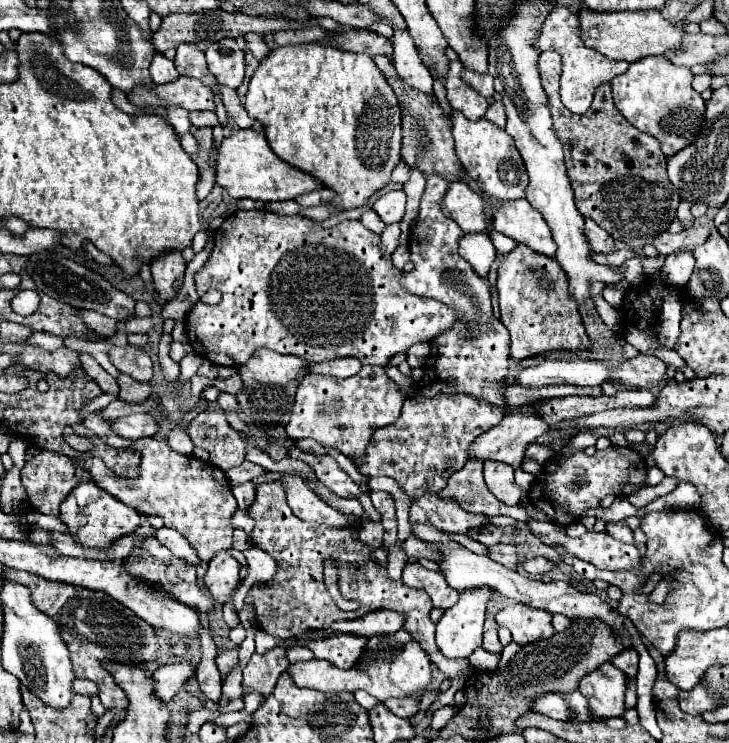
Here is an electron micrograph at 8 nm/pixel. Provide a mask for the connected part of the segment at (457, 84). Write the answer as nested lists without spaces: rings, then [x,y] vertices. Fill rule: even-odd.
[[[460,60],[450,62],[450,70],[446,76],[446,92],[448,92],[446,98],[450,106],[454,110],[460,110],[468,120],[478,120],[484,116],[488,108],[488,100],[462,80],[462,72],[464,72],[464,64]]]

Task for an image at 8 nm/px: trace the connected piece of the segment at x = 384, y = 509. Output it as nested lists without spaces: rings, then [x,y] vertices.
[[[370,492],[374,508],[382,516],[382,526],[384,526],[384,548],[396,544],[396,510],[394,510],[394,498],[388,492]]]

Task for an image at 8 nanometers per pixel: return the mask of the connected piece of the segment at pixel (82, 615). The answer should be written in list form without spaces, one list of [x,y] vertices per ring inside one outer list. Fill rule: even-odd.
[[[4,568],[4,578],[30,588],[32,604],[40,612],[56,620],[62,640],[72,654],[74,674],[78,678],[88,678],[98,684],[98,696],[104,708],[128,708],[128,698],[124,690],[114,682],[112,674],[104,668],[104,664],[118,662],[118,664],[138,666],[138,664],[154,662],[160,650],[154,628],[146,622],[132,622],[130,610],[126,610],[120,604],[112,610],[112,598],[106,592],[94,592],[82,586],[46,580],[38,574],[14,570],[14,568]]]

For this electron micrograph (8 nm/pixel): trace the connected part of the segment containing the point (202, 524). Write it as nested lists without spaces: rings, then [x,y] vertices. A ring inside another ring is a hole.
[[[140,438],[130,448],[140,454],[136,478],[122,478],[114,474],[100,458],[74,460],[74,464],[88,464],[88,468],[92,468],[92,480],[126,506],[132,506],[140,514],[160,516],[166,528],[178,530],[190,542],[200,560],[208,562],[216,552],[232,548],[234,528],[230,518],[238,506],[232,496],[232,486],[220,468],[198,460],[196,456],[178,454],[158,438]]]

